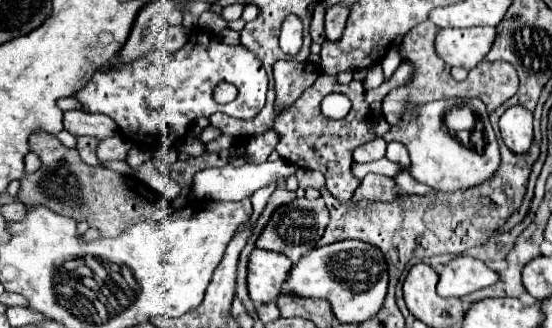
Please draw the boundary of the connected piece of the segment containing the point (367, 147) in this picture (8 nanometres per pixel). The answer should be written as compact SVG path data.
M377 137L377 139L373 139L373 141L369 141L369 143L361 145L361 147L357 147L353 159L355 159L355 163L377 161L377 159L385 157L385 149L387 149L387 143L381 137Z

